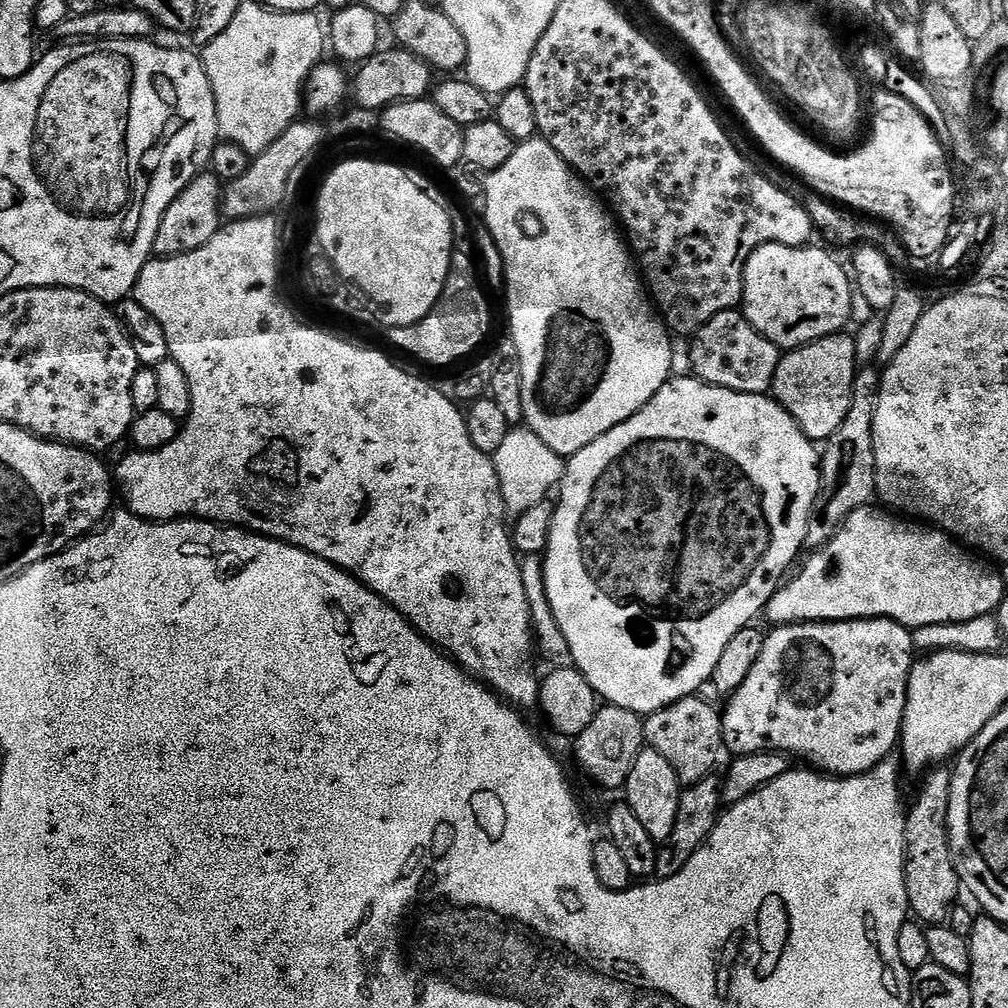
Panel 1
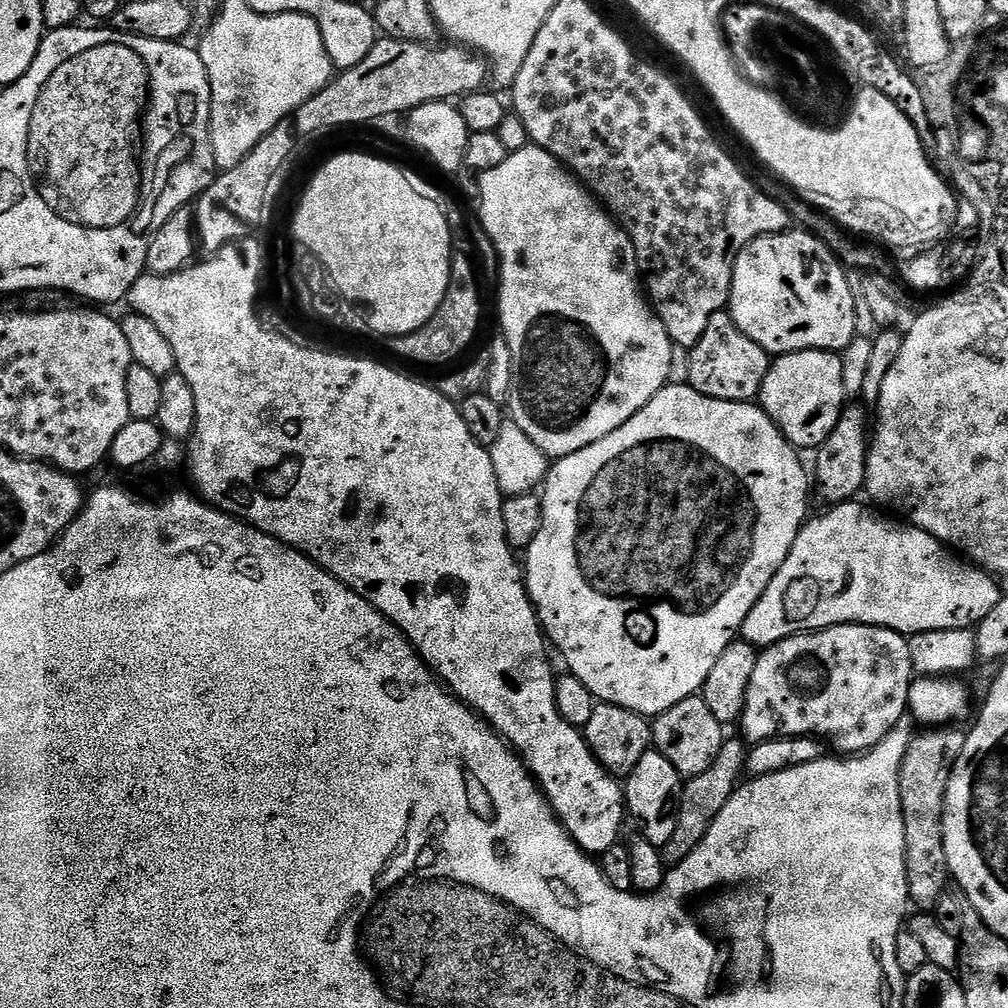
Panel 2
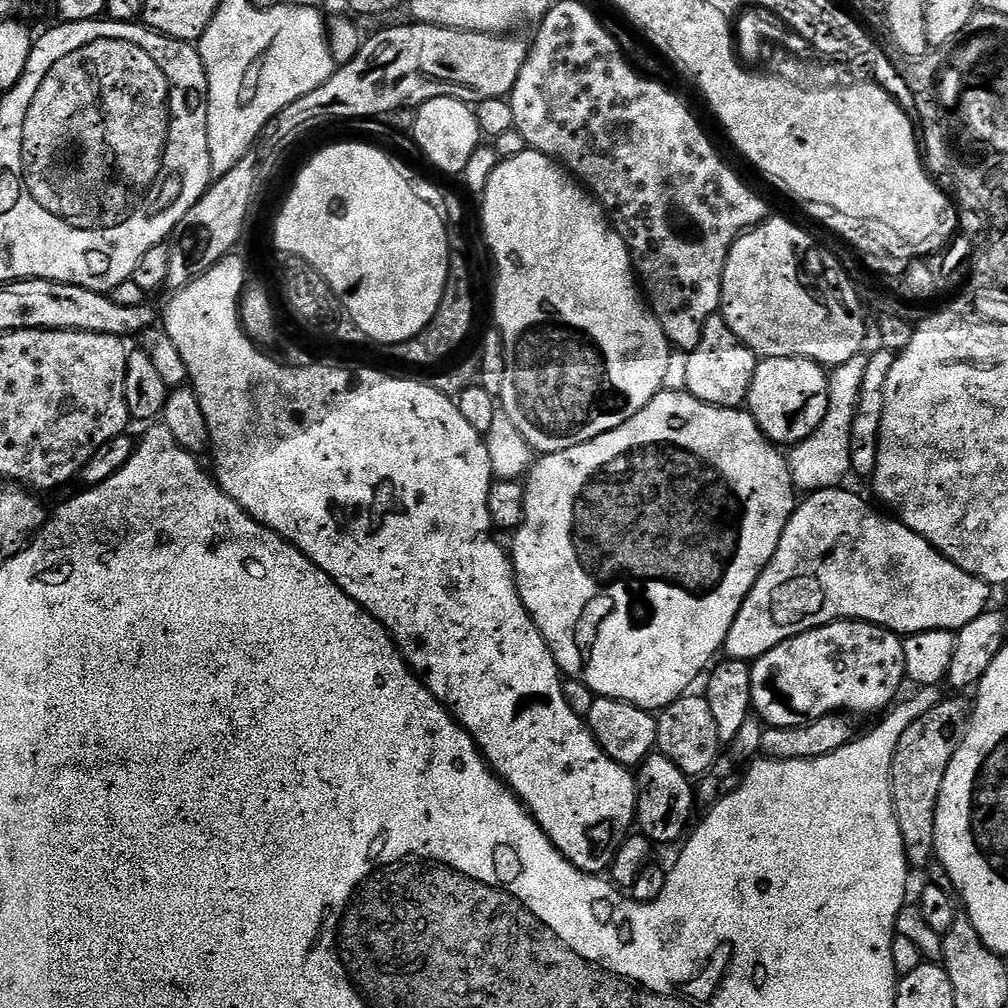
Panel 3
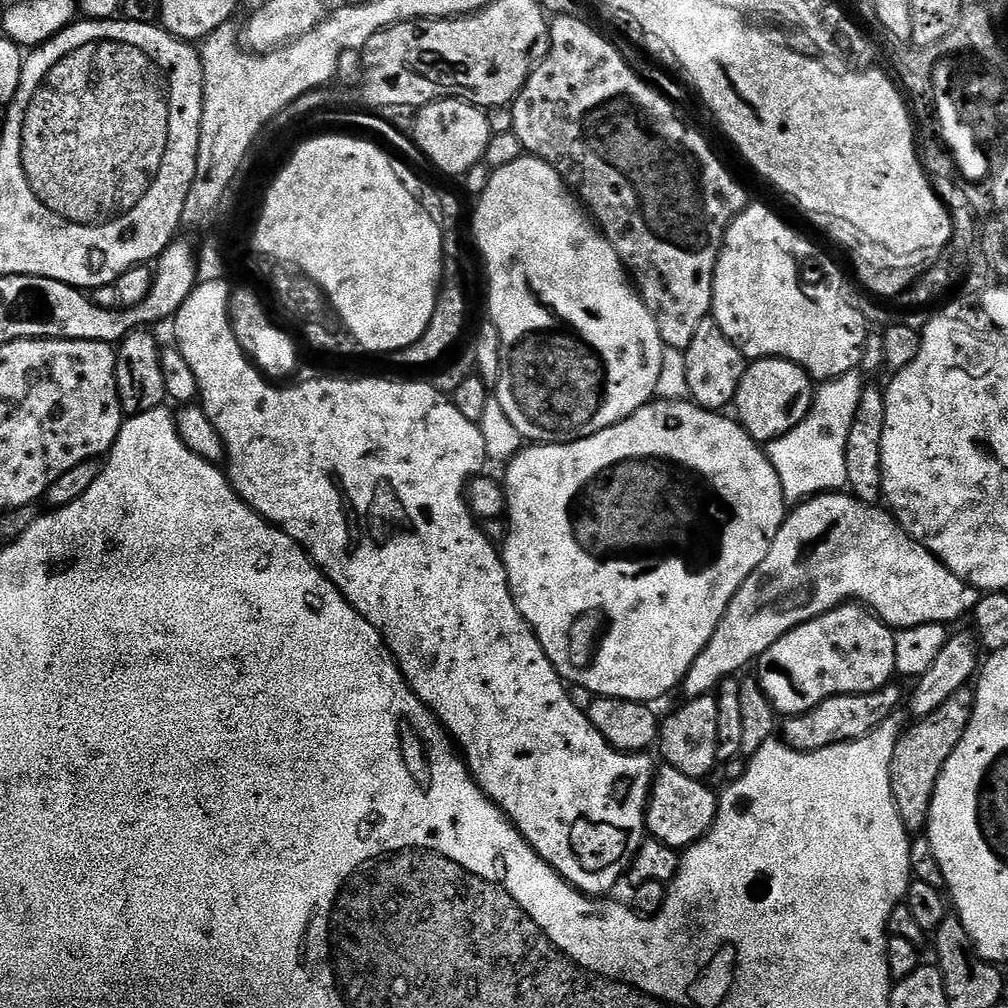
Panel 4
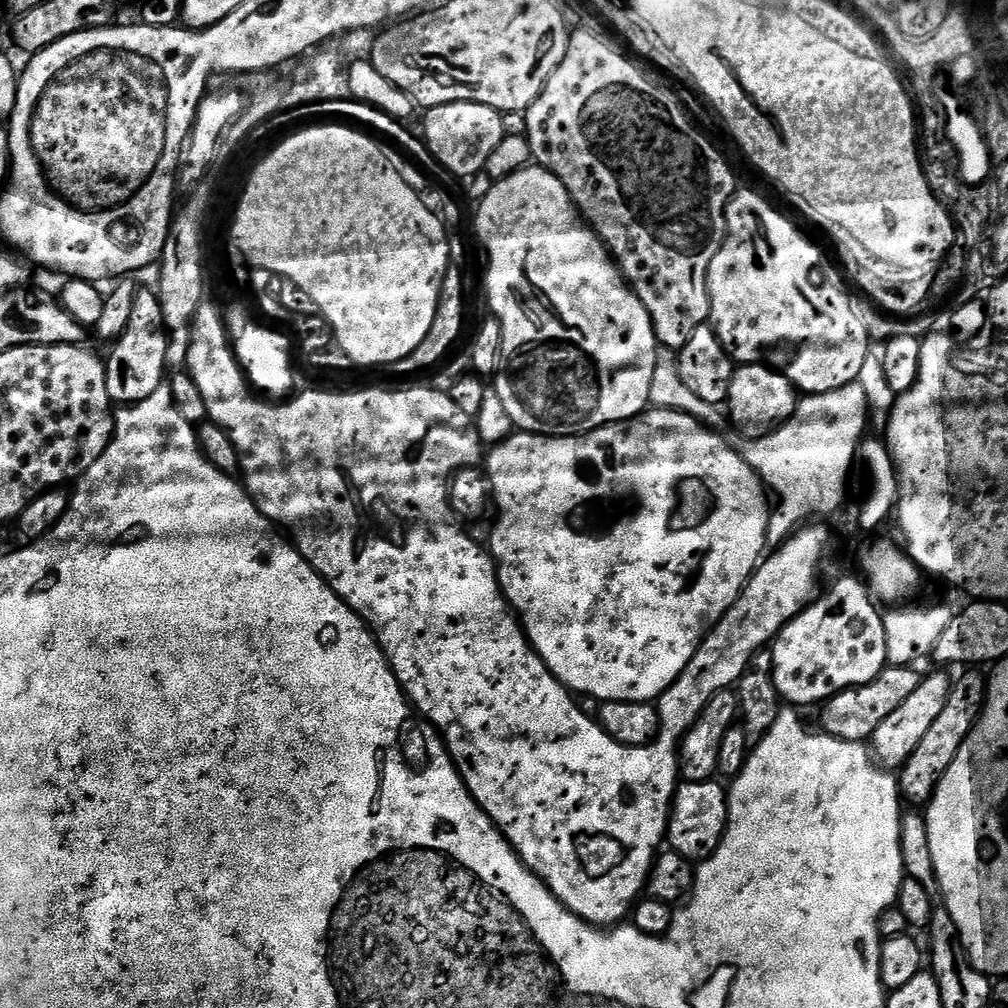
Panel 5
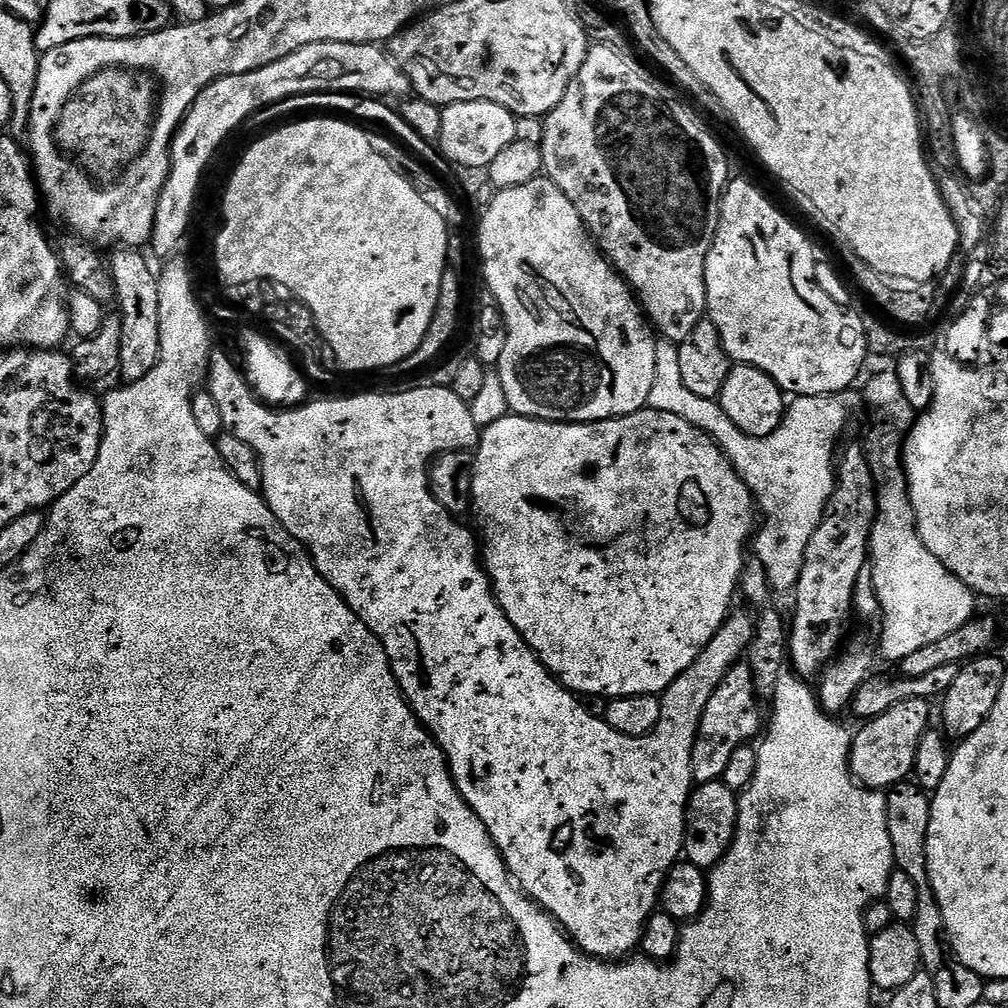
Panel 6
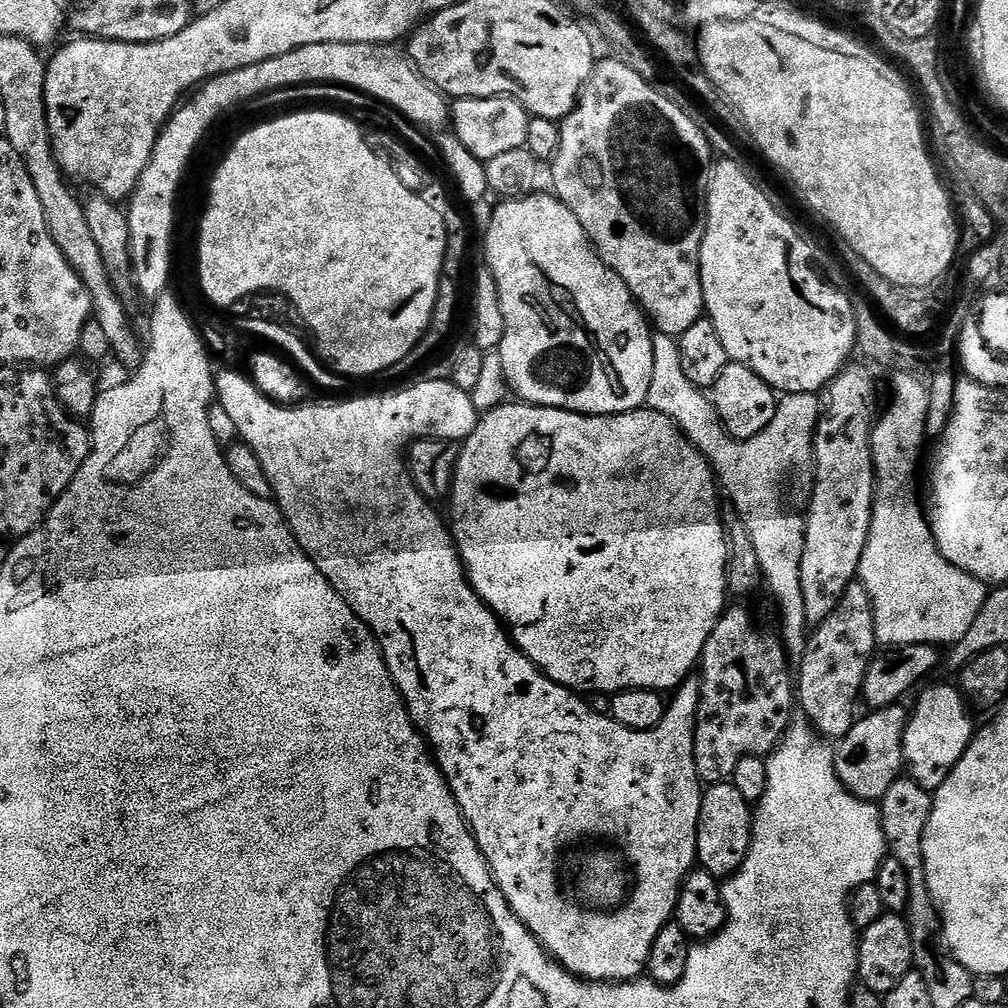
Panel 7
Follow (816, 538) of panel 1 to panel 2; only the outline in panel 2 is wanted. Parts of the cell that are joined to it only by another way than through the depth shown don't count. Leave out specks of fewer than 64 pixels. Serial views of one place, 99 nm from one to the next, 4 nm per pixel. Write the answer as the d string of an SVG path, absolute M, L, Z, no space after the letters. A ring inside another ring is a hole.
M849 403L838 418L838 426L815 449L816 472L814 468L814 492L820 495L824 506L846 504L857 499L856 495L864 492L866 478L866 462L868 461L868 445L870 443L870 416L858 405Z

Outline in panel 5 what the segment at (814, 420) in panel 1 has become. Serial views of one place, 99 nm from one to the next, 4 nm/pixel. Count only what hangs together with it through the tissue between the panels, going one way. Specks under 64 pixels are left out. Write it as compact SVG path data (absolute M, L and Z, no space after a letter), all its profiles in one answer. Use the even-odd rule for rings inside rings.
M746 364L737 367L730 382L726 412L728 408L741 437L756 440L783 426L796 412L797 403L798 390L781 372L767 364Z

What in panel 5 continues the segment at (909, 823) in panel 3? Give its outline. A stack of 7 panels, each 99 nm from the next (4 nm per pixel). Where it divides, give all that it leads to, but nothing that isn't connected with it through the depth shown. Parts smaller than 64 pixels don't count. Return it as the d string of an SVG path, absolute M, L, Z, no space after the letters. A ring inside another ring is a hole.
M964 670L952 681L952 689L946 698L946 706L942 706L942 714L922 734L922 742L918 742L918 748L910 754L910 758L904 763L903 768L898 772L898 783L900 794L909 805L924 806L932 799L936 792L936 784L942 774L954 762L962 742L968 740L968 735L974 730L974 726L980 721L980 713L984 711L984 702L988 699L989 681L983 676L980 670Z

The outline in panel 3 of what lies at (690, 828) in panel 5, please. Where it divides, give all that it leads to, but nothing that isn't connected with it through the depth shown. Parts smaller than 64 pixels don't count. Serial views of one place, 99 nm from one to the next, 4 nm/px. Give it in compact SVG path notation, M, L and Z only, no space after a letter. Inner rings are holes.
M653 754L644 759L636 776L636 824L639 831L656 846L679 841L693 823L692 808L694 784L689 776L682 774L682 770L665 756Z

